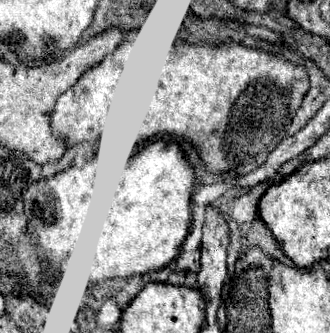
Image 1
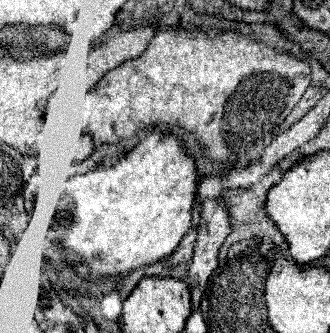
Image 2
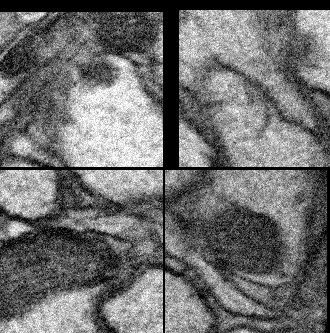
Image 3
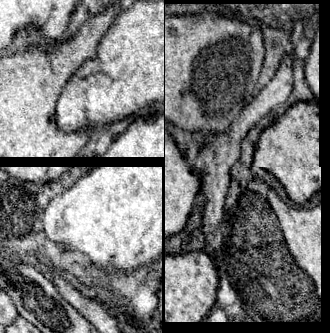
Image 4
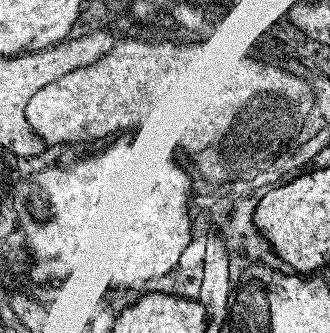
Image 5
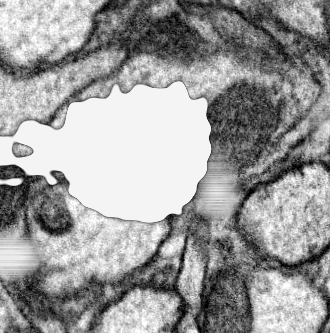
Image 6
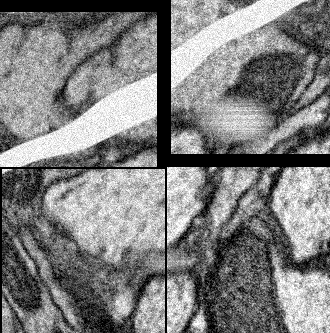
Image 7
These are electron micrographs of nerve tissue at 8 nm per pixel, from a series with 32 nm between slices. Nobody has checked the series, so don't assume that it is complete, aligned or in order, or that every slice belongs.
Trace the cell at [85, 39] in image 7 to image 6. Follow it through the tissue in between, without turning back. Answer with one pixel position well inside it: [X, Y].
[3, 116]

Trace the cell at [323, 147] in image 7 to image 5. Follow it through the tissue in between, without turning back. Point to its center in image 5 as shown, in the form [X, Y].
[304, 221]

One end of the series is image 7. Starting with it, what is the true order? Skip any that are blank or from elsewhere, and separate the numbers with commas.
7, 4, 3, 2, 1, 5, 6

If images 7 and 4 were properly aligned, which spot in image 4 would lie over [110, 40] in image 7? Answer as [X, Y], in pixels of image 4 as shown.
[89, 49]

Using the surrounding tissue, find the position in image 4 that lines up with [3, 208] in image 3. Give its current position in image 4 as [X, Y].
[207, 311]

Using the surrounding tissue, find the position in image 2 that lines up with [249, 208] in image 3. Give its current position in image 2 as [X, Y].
[230, 91]

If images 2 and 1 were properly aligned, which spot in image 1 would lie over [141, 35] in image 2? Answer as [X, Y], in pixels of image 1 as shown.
[117, 28]

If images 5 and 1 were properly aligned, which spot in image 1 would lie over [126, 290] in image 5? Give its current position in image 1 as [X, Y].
[126, 287]

